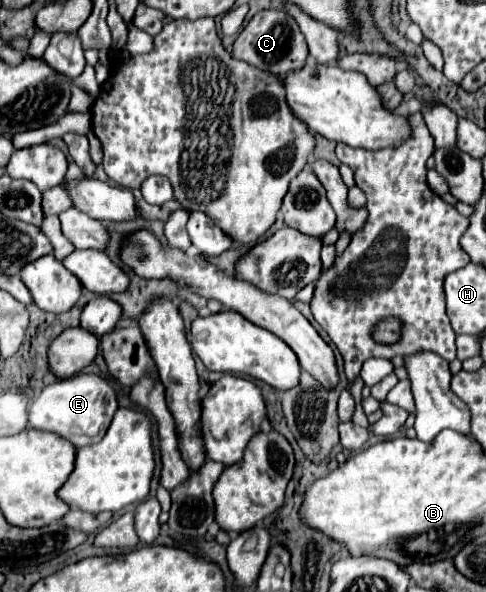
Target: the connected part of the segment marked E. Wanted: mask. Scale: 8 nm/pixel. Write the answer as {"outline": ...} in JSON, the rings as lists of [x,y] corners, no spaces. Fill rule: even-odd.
{"outline":[[[77,374],[45,386],[43,392],[33,398],[29,406],[29,424],[37,430],[63,434],[63,438],[71,440],[75,446],[89,446],[105,436],[117,408],[117,394],[105,378],[99,374]]]}

